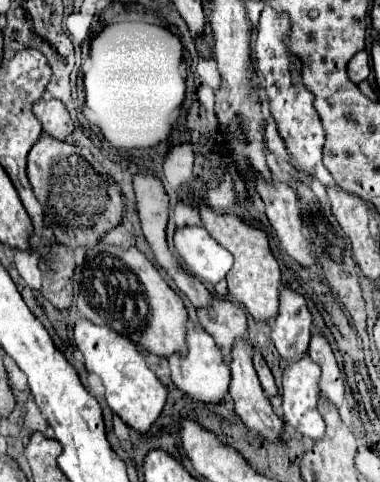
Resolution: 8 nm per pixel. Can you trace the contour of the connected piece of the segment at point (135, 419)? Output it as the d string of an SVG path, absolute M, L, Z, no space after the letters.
M80 319L76 323L74 343L84 355L88 373L100 377L106 389L106 403L110 405L110 409L132 429L136 429L138 433L146 433L160 415L168 393L166 387L158 381L156 373L146 365L142 349L124 335L118 335L108 327L94 325L88 319Z

